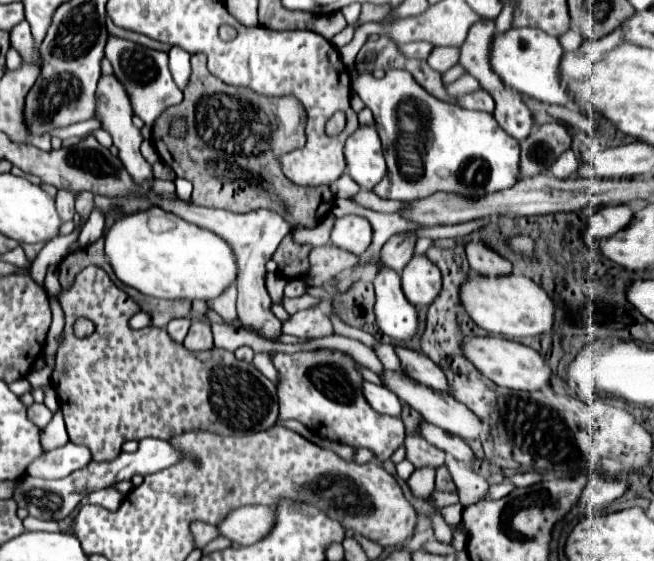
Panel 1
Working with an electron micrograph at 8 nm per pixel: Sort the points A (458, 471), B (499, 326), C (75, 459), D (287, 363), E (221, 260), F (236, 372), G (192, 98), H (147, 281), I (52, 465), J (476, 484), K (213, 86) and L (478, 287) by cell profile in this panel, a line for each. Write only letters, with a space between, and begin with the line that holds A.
A J
B L
C I
D
E H
F
G K

